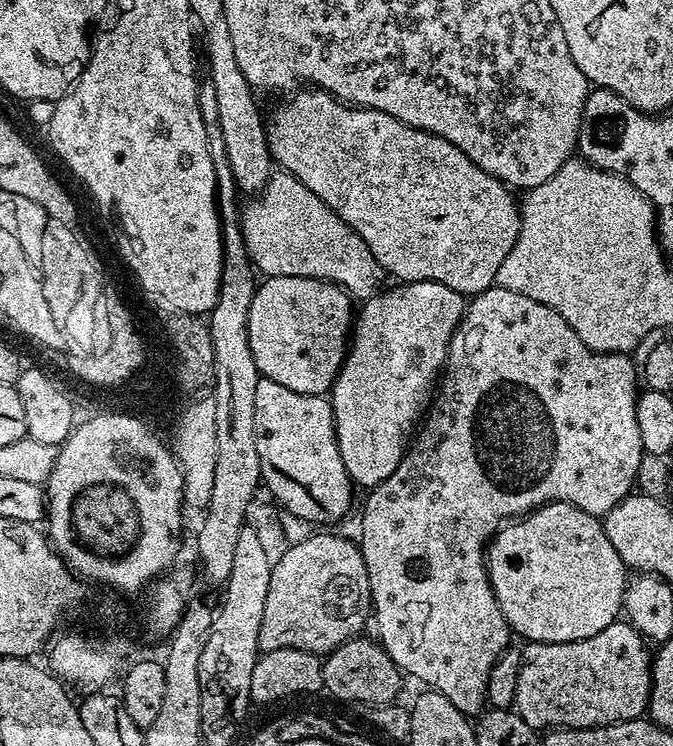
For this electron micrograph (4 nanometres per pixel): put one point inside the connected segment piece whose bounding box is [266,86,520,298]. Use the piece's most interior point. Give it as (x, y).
(428, 213)

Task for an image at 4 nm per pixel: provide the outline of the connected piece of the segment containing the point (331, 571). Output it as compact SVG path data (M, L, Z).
M328 530L313 531L304 540L289 543L282 558L272 565L270 590L266 594L266 606L262 609L262 630L258 630L261 653L297 648L303 652L327 654L343 648L349 640L365 631L365 624L373 611L372 591L359 543L339 536L335 531L324 531Z

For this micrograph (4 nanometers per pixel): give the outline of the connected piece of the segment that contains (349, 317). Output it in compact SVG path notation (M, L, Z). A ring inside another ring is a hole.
M270 276L257 287L250 302L248 341L261 377L278 382L278 386L286 386L286 390L294 390L298 394L324 396L331 389L336 375L340 373L340 368L344 364L353 328L353 297L331 280L301 276Z

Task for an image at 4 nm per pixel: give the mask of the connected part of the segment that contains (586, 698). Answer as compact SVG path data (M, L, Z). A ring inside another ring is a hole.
M617 622L578 642L528 642L523 646L514 710L531 728L597 728L619 720L638 720L647 713L654 656L648 653L649 641L634 625Z

